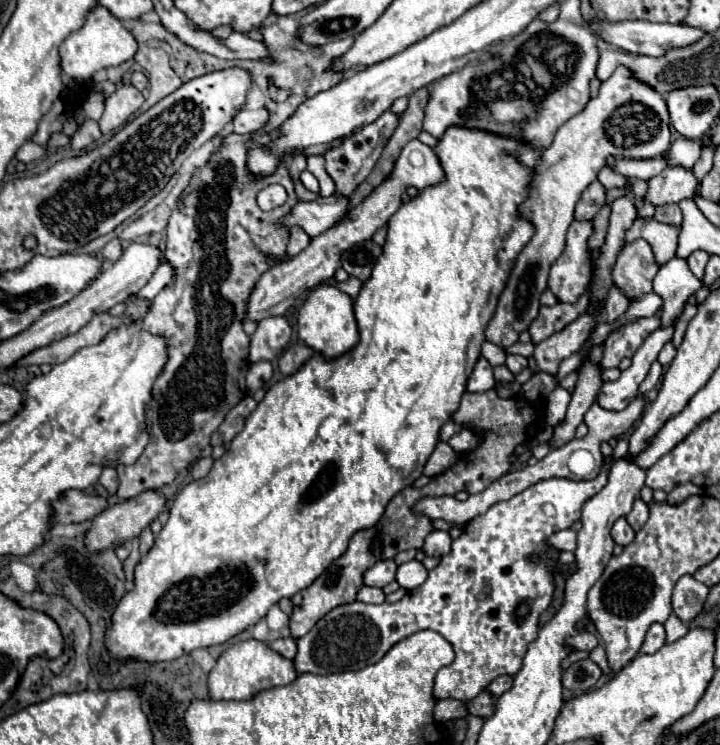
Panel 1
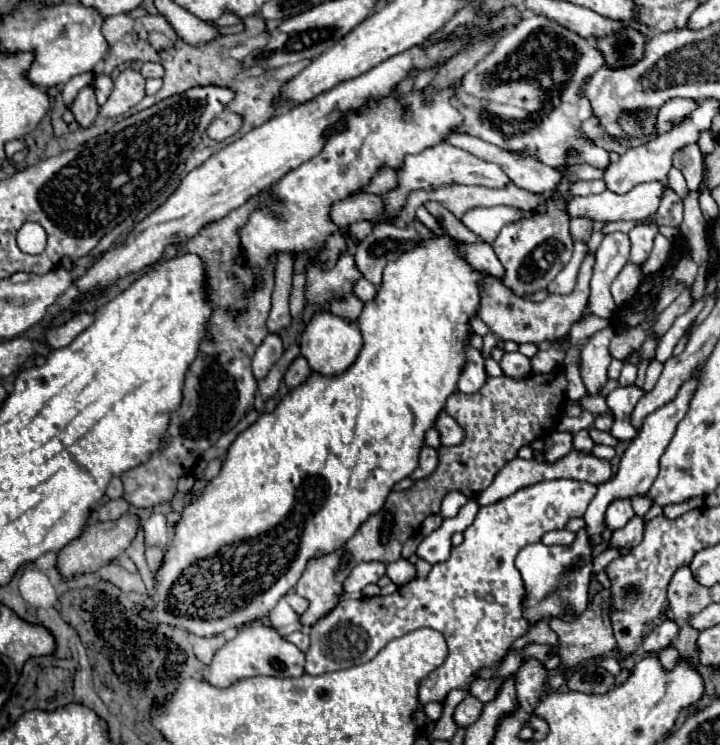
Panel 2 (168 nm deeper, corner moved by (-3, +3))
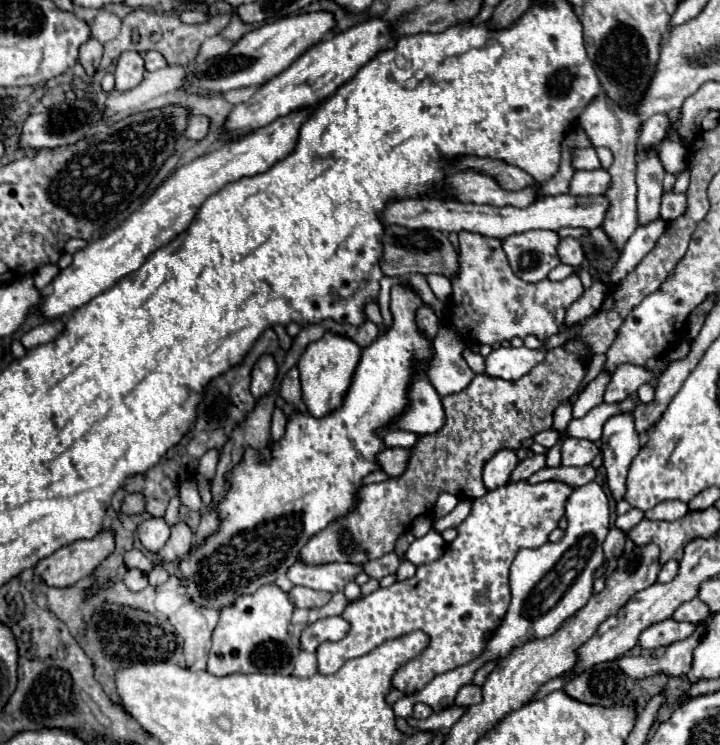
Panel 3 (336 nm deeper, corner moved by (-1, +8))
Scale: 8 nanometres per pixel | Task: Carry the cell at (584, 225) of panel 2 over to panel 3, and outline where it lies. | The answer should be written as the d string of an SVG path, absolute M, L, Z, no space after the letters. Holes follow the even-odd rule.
M564 238L558 244L558 258L562 264L578 268L582 264L582 248L574 238Z

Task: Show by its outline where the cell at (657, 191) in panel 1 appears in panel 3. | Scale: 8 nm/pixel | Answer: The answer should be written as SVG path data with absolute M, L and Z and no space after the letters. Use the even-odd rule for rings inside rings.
M548 196L542 198L528 208L514 206L488 206L488 204L462 204L456 200L432 200L432 198L416 198L416 200L392 200L382 212L384 224L398 224L404 228L430 228L440 232L476 232L490 238L506 238L512 234L522 234L528 230L560 230L564 226L572 228L598 228L608 210L606 196Z

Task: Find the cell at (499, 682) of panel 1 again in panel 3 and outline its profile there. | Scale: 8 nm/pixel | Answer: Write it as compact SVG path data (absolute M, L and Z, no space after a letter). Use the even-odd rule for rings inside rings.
M468 684L468 686L464 686L460 692L458 692L458 696L456 696L456 706L460 706L460 708L468 708L468 706L472 706L472 704L478 704L482 700L482 690L478 688L478 686L474 686L474 684Z

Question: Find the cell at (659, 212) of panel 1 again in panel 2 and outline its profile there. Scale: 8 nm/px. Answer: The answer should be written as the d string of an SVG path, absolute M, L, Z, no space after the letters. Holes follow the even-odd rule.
M666 189L654 219L660 225L672 225L672 227L682 225L682 221L684 221L684 205L682 205L682 199L672 189Z

